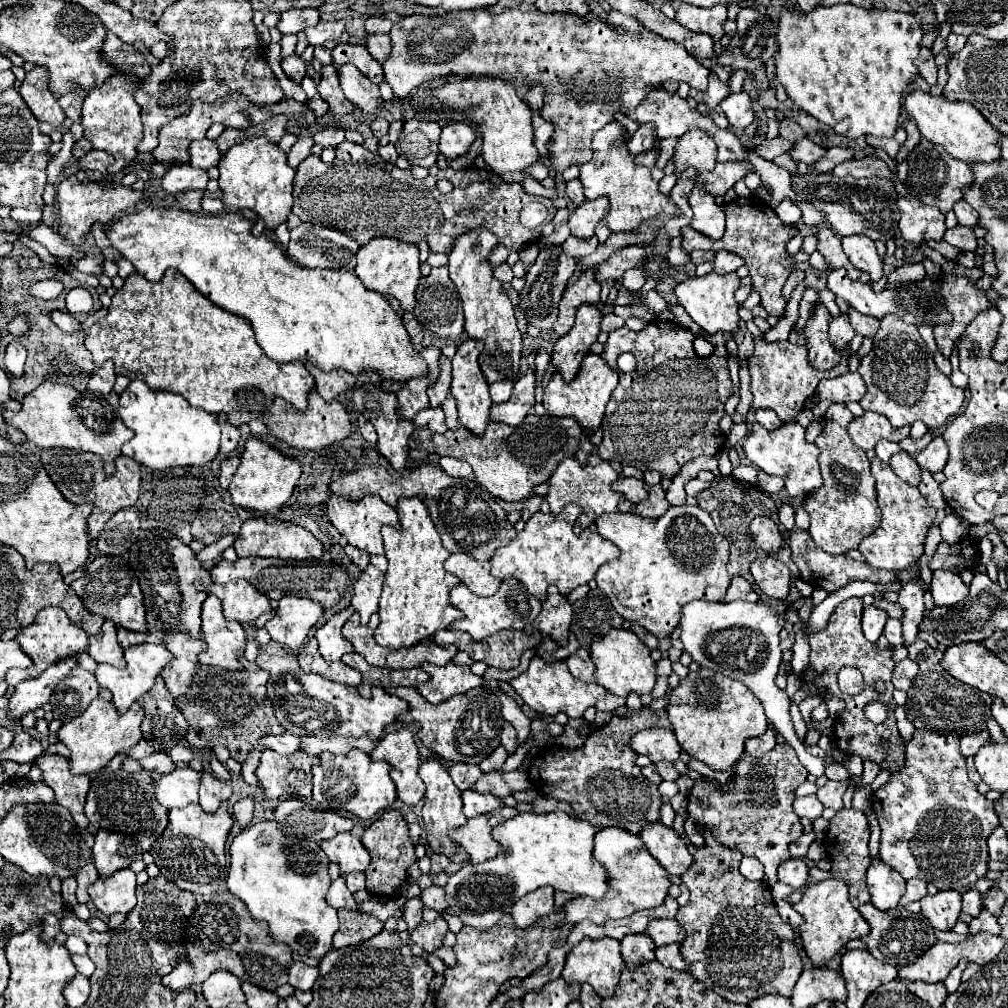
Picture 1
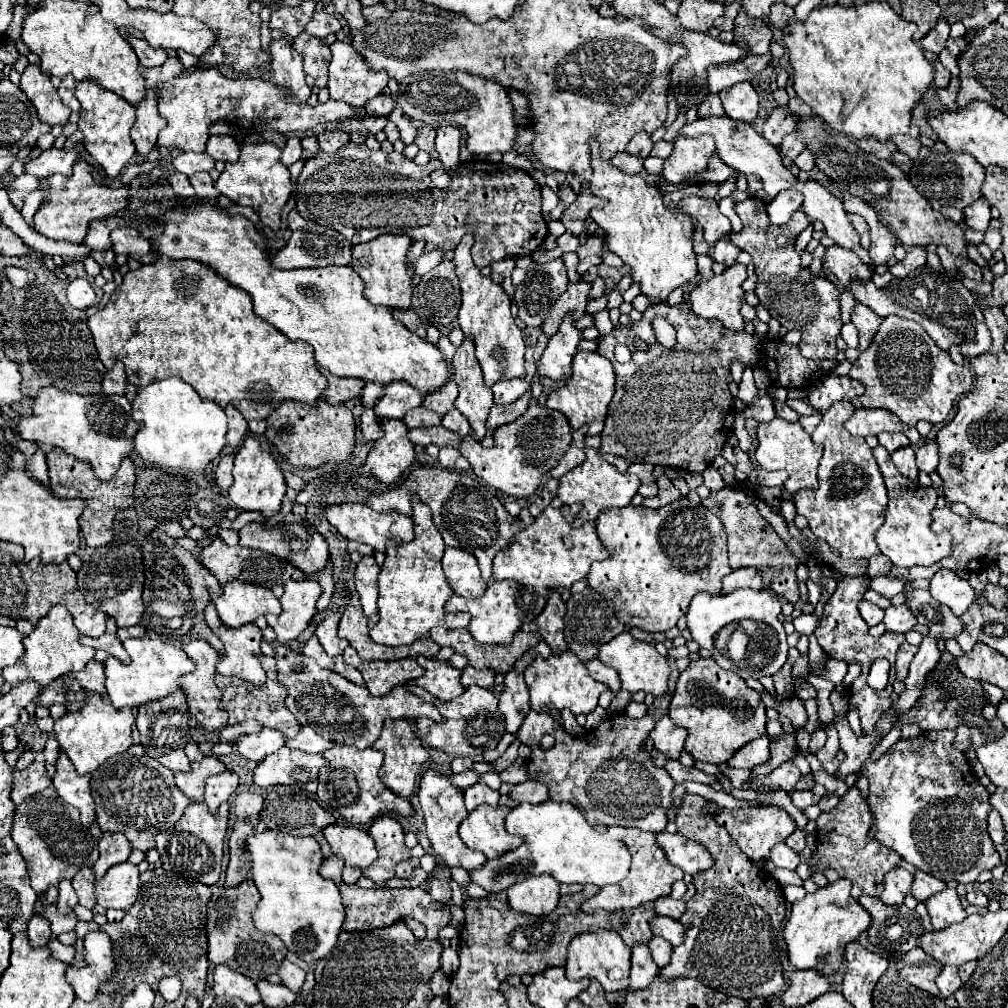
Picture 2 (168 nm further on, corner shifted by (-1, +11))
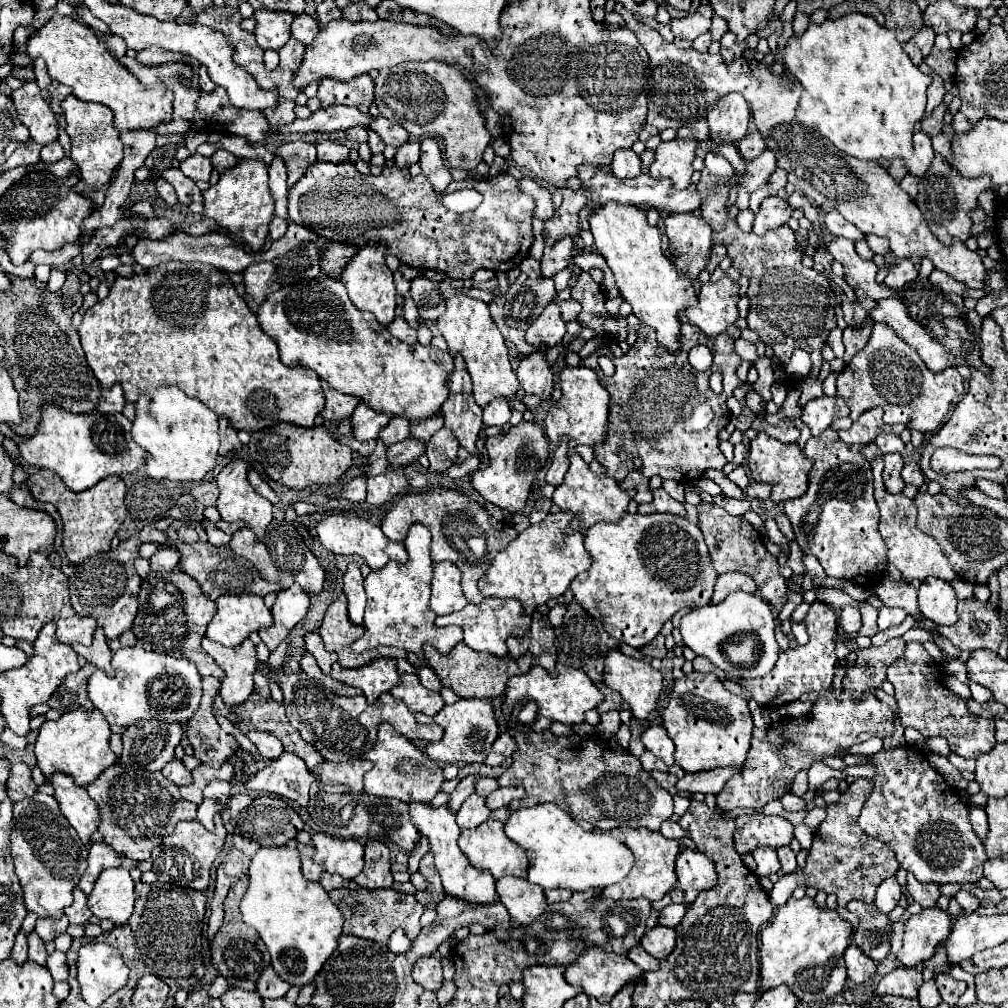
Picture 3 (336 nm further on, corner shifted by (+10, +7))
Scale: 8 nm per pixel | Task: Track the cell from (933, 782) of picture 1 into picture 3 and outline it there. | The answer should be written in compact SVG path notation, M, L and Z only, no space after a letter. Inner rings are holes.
M901 745L895 749L881 749L879 753L871 755L871 765L877 773L873 777L873 791L859 815L859 827L867 835L889 845L895 851L899 865L911 871L923 883L977 883L983 877L987 851L971 827L969 803L965 803L961 793L957 793L957 789L953 789L939 771L929 767L927 755L913 745Z

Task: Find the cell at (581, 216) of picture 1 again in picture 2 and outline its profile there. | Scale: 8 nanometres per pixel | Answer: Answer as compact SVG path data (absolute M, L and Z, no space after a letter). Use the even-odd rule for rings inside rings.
M580 193L576 197L576 201L564 211L562 215L562 225L566 227L568 233L572 235L580 235L582 233L582 227L584 227L584 221L590 213L590 209L594 207L600 207L604 205L604 199L596 197L596 195L586 195L586 193Z

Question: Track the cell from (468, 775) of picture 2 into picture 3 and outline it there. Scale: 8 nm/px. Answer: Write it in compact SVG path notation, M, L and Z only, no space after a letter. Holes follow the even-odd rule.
M389 723L379 725L377 741L371 751L365 753L365 759L373 761L373 769L365 775L365 791L375 797L389 797L409 803L411 799L419 799L429 803L443 785L441 767L429 759L423 751L419 751L407 737L399 735Z

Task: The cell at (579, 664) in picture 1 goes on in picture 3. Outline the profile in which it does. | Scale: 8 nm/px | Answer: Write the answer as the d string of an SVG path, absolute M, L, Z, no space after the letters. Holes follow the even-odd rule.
M597 683L597 687L599 687L599 689L603 691L603 695L605 695L605 699L597 705L599 713L611 711L611 709L615 709L615 707L619 707L619 705L621 705L621 695L617 695L617 691L609 689L605 683Z

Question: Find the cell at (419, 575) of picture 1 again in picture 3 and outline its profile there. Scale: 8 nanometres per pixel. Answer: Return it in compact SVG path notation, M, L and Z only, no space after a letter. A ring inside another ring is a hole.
M411 525L405 537L405 549L409 553L407 563L389 561L385 567L371 571L365 577L365 591L367 591L367 609L365 609L365 633L357 639L351 649L355 653L363 653L369 649L377 649L379 645L385 647L399 647L405 651L413 651L415 655L423 655L423 645L429 643L441 653L449 653L455 643L463 639L461 627L435 627L435 613L429 609L431 597L431 575L433 575L433 561L429 557L431 549L431 535L425 525Z

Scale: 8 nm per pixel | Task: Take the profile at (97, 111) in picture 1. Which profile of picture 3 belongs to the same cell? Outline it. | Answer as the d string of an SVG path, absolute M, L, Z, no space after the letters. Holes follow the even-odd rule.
M69 95L61 101L61 109L67 121L65 131L71 137L71 159L81 171L81 179L75 185L75 191L89 195L111 181L113 171L123 159L123 143L119 141L119 129L113 125L113 111L101 103L87 103Z

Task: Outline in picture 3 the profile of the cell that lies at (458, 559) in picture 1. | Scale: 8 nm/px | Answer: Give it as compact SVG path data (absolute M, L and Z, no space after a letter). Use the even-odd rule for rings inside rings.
M439 561L433 565L431 581L431 609L437 615L447 615L461 611L469 601L465 601L461 589L461 569L449 561Z

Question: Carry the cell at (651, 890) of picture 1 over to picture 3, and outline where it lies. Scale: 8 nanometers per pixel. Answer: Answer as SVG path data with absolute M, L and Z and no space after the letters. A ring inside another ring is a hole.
M619 829L619 839L631 849L631 853L635 857L635 865L623 881L619 881L611 887L605 887L595 899L619 901L619 899L645 897L649 901L657 901L675 887L675 883L677 883L675 855L679 853L679 843L675 839L665 839L661 833L653 833L653 831L645 831L645 829Z

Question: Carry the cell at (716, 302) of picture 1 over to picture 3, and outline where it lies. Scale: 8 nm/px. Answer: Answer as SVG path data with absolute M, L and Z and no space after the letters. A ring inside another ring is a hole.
M723 277L717 283L703 283L697 305L685 309L691 325L697 325L705 335L721 335L739 317L737 311L737 285L733 279Z

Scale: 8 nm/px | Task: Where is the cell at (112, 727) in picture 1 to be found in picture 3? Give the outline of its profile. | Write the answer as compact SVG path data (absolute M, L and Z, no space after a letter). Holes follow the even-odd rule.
M75 709L69 713L63 713L57 721L45 721L39 729L37 743L35 743L35 755L37 765L49 777L53 771L63 771L75 779L77 785L85 787L87 783L93 783L113 761L117 761L117 755L109 747L111 739L111 727L105 723L105 717L97 709Z

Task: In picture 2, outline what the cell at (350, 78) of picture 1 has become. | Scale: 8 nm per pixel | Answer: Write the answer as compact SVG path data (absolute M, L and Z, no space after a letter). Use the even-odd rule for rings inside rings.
M382 93L380 97L374 97L364 109L372 117L390 117L390 113L394 111L394 101L390 95Z

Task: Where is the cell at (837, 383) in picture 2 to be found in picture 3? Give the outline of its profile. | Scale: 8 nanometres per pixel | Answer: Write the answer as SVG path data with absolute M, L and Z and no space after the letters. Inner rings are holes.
M817 397L803 405L803 423L811 429L813 435L825 431L835 419L849 415L849 405L841 397Z

